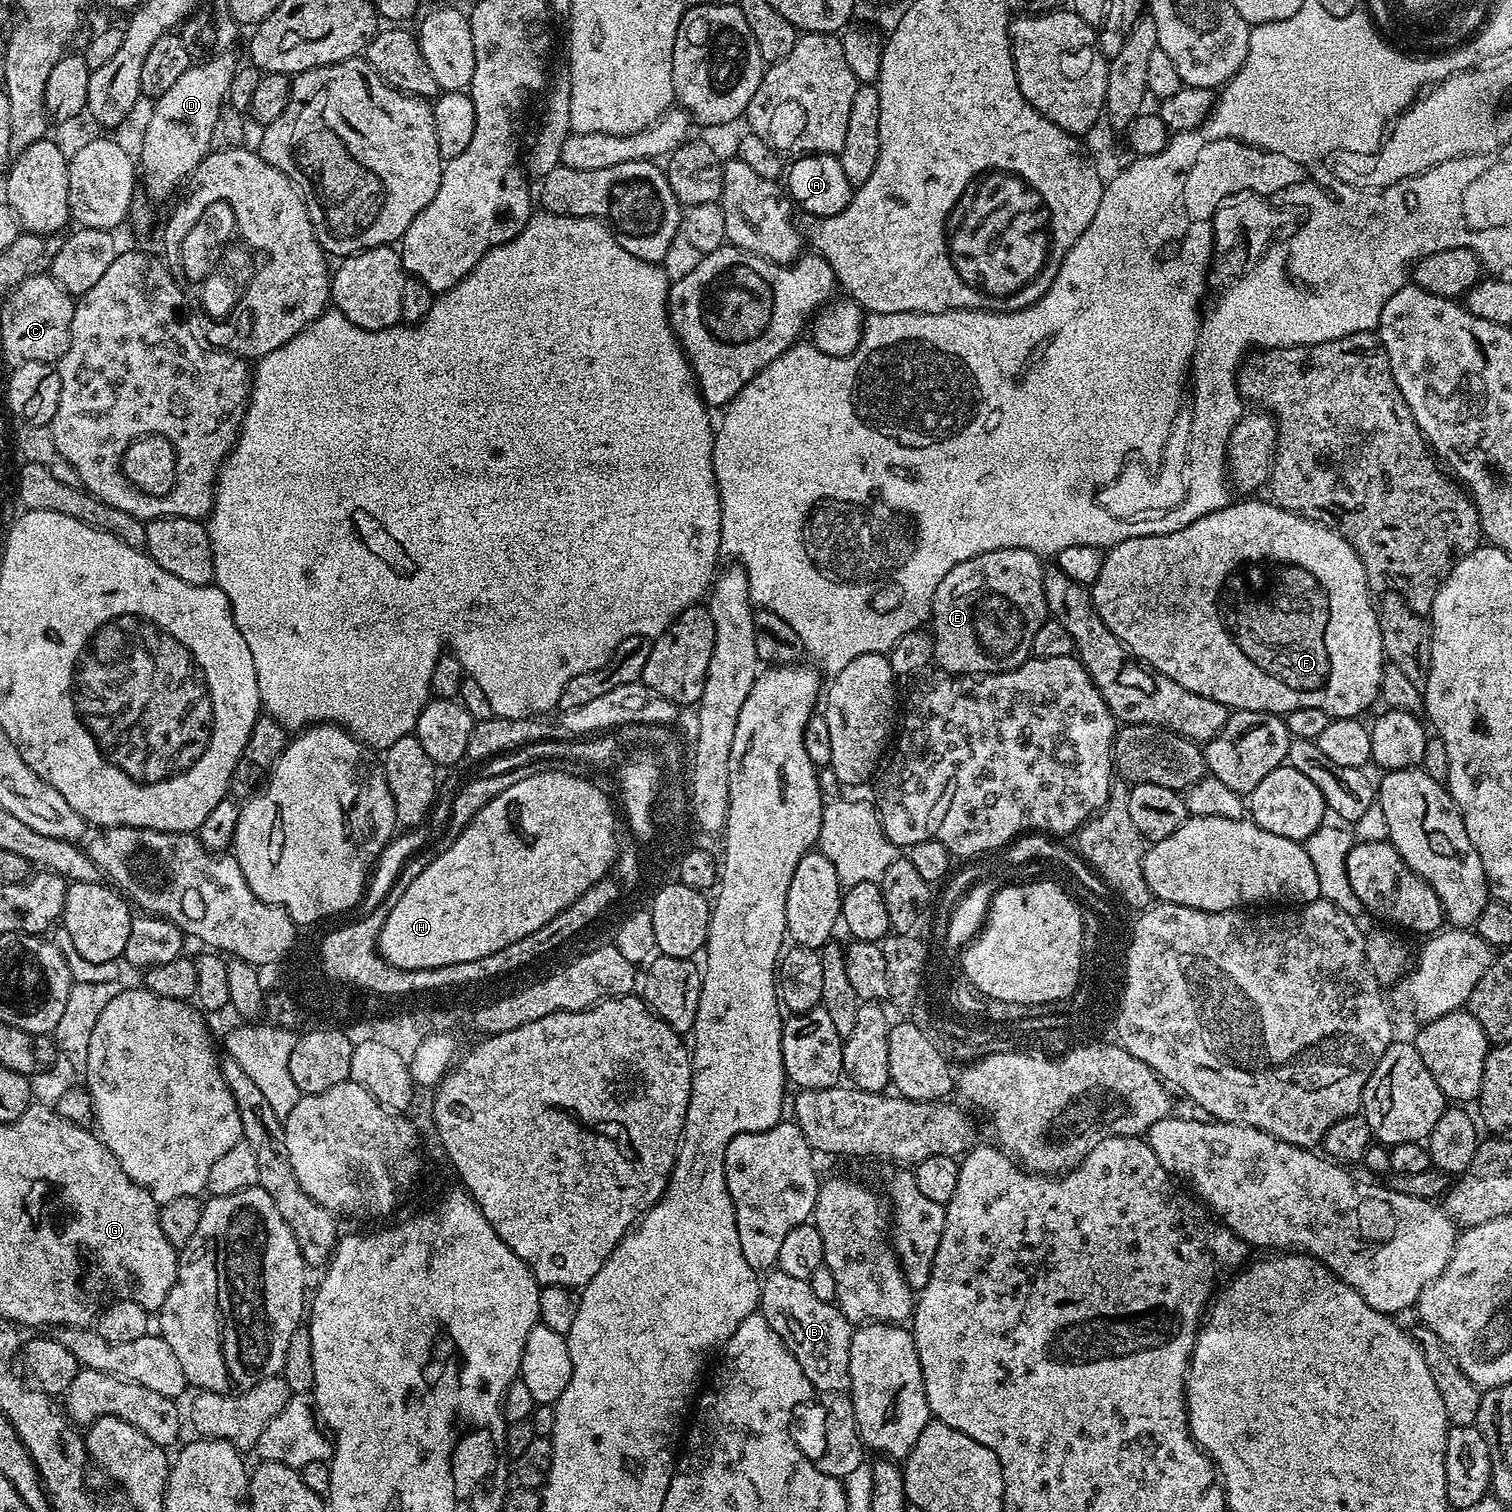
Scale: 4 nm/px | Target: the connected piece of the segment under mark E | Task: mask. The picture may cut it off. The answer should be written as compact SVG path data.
M990 550L954 566L954 570L950 570L946 578L942 578L932 603L930 631L936 651L934 660L943 671L958 676L1009 672L1016 668L1016 662L1022 656L1028 656L1024 650L1032 650L1026 648L1026 636L1022 634L1022 628L1014 626L1014 622L1006 624L1000 612L996 612L1002 600L984 600L984 588L1006 594L1020 590L1022 584L1028 582L1026 566L1018 566L1018 576L1014 576L1012 570L1004 572L1002 564L1004 554L996 554L996 550Z

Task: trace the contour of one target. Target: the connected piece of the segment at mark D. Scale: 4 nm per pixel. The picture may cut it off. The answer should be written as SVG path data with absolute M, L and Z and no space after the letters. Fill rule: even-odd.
M221 54L205 59L203 62L193 63L174 81L174 86L166 90L166 94L155 97L152 113L148 116L148 125L144 128L144 137L140 140L140 156L138 154L138 168L142 173L142 184L148 187L150 195L156 198L164 198L176 187L183 185L191 177L192 173L211 149L211 135L214 122L226 107L228 91L232 76L236 73L237 61L231 60L231 55Z

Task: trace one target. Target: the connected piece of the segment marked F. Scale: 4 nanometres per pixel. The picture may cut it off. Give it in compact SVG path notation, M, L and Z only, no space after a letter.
M1244 498L1237 502L1229 502L1225 508L1214 510L1197 520L1189 519L1188 524L1181 523L1174 532L1160 532L1156 536L1140 536L1134 534L1122 542L1112 545L1104 552L1102 570L1098 570L1098 578L1092 585L1092 601L1106 626L1127 646L1129 652L1137 660L1161 672L1166 678L1178 682L1178 686L1186 686L1199 696L1214 698L1214 702L1222 702L1229 710L1258 710L1287 714L1302 707L1313 707L1322 710L1330 718L1360 718L1363 712L1380 700L1380 687L1386 657L1380 633L1380 618L1376 615L1376 605L1372 591L1368 588L1366 570L1362 566L1362 558L1332 528L1321 524L1318 520L1308 520L1280 508L1274 502Z

